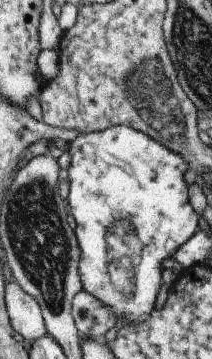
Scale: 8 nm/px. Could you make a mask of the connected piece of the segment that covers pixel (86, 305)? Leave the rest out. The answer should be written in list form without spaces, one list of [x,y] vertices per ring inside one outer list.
[[[85,289],[73,298],[71,313],[77,329],[87,338],[105,335],[117,321],[115,311]]]

